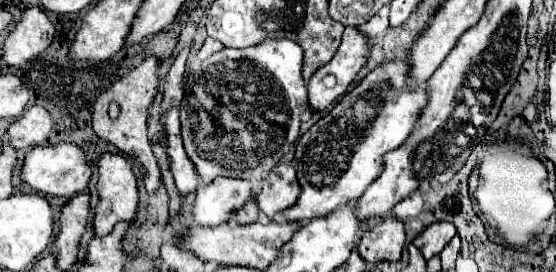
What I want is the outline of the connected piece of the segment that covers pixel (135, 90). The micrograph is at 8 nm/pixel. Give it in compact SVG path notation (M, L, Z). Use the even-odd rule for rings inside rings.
M156 56L146 58L128 76L124 76L122 80L112 84L104 94L100 94L100 98L96 100L96 106L94 106L94 116L92 116L94 132L102 140L118 146L122 152L134 154L142 162L144 184L146 184L146 190L150 194L156 194L156 190L160 188L160 168L158 168L156 156L152 152L152 142L148 138L148 110L154 104L156 94L158 94L158 84L160 84L158 70L160 70L160 64L162 64L160 58L156 58ZM110 102L118 102L118 106L120 106L120 116L118 118L110 118L108 116Z

